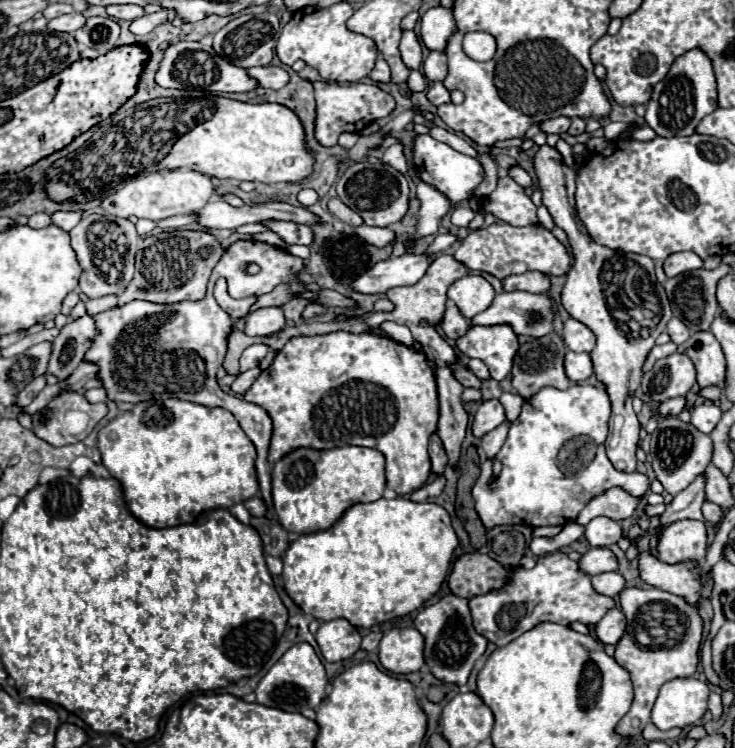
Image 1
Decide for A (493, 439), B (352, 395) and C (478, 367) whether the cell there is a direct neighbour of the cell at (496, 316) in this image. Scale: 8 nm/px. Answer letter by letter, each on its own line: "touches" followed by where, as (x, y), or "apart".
A: apart
B: apart
C: apart

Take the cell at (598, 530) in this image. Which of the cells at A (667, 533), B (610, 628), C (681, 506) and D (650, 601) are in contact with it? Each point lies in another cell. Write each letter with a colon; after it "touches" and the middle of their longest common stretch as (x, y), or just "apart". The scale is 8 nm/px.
A: apart
B: apart
C: apart
D: apart

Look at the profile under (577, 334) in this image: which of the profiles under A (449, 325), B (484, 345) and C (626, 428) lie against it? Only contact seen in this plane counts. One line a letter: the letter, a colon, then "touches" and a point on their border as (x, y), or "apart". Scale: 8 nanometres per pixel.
A: apart
B: apart
C: touches (588, 329)

